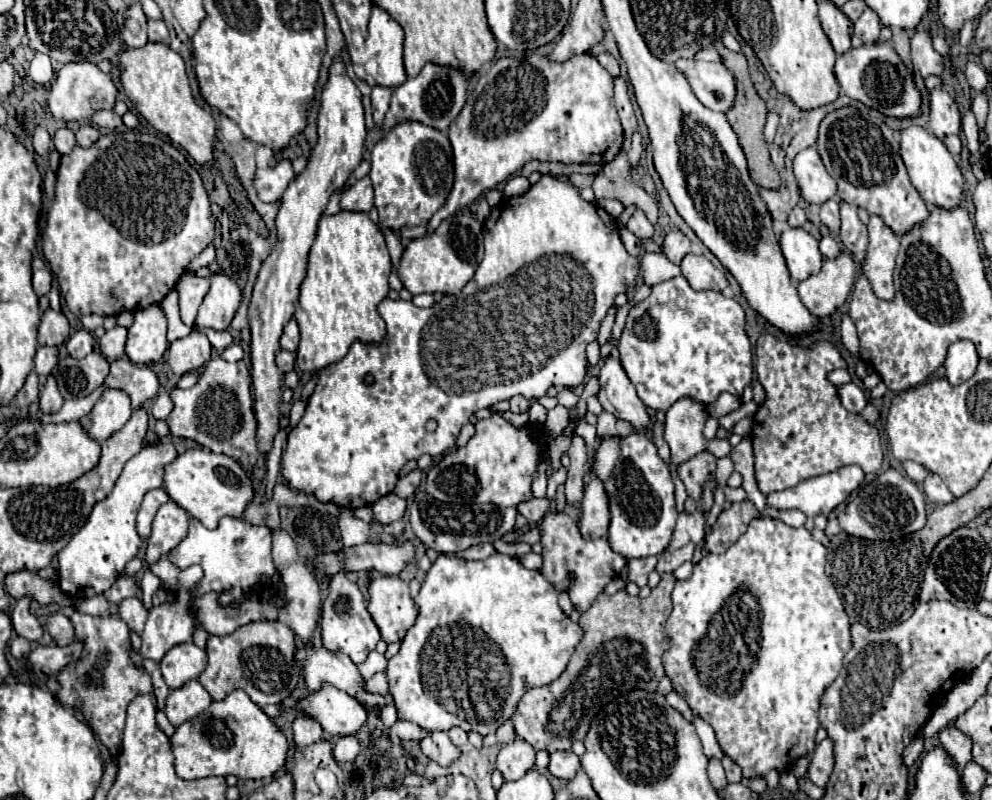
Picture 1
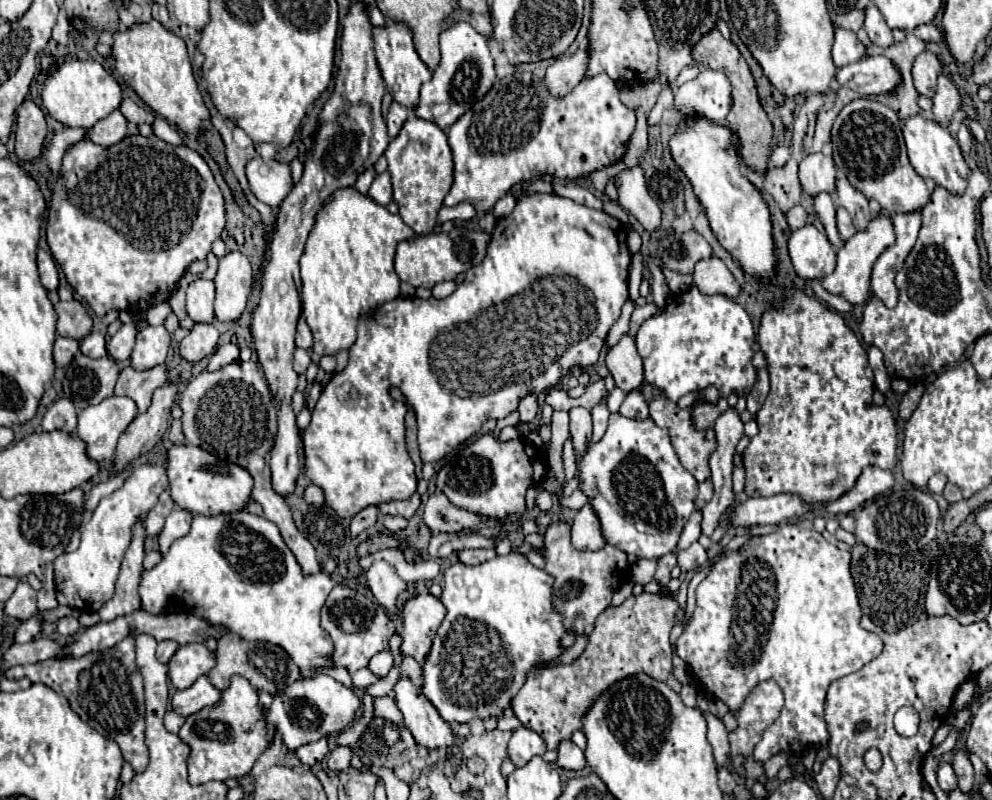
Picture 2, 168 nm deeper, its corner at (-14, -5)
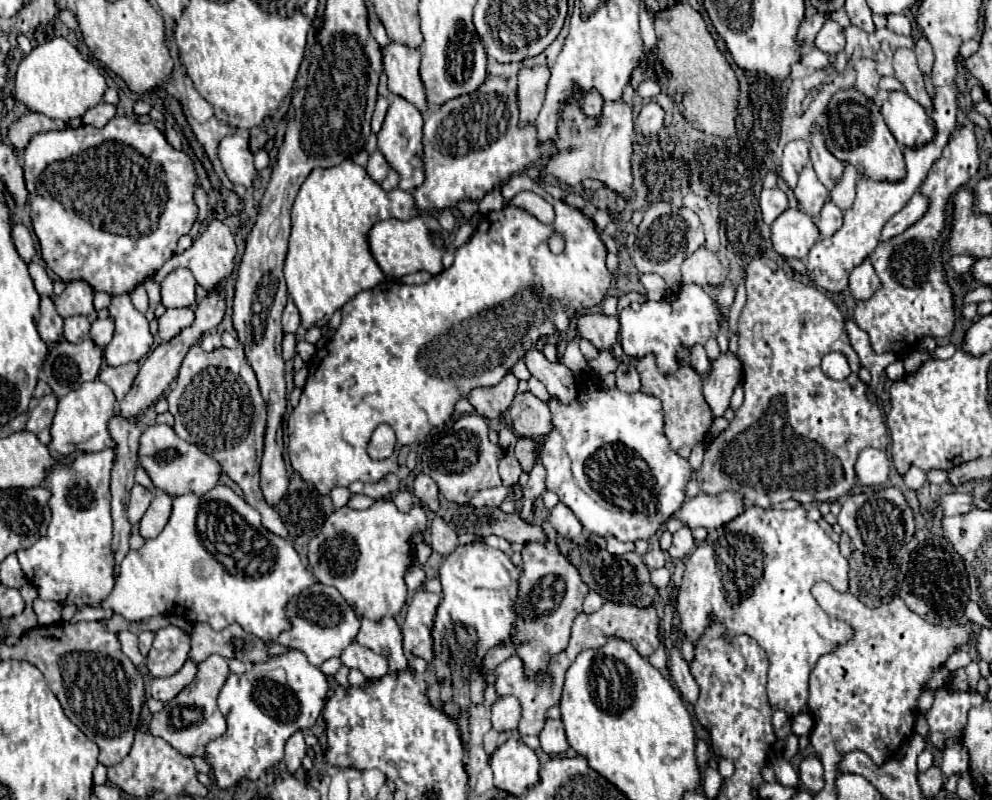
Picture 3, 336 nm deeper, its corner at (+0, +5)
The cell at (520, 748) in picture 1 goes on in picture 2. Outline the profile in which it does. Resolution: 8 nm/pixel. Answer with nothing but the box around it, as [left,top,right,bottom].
[509,728,547,766]

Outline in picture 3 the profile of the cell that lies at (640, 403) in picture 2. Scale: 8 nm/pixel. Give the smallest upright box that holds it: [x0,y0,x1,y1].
[617,362,641,392]

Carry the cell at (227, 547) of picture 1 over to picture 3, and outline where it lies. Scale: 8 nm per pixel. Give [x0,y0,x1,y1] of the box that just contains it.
[103,484,317,642]

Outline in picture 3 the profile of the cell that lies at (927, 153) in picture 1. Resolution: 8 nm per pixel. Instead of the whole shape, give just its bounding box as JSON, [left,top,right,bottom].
[881,90,935,146]

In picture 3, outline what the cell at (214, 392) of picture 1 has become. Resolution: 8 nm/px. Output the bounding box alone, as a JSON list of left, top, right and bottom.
[167,344,289,538]

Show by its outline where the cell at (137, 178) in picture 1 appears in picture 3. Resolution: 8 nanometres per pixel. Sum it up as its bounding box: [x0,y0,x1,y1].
[21,114,197,296]

